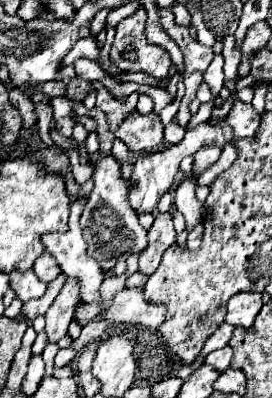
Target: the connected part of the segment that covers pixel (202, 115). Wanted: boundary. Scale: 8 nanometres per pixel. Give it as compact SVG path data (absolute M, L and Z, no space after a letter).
M215 101L203 103L203 105L201 105L201 109L197 111L197 115L193 115L193 117L191 117L189 129L191 129L191 127L197 127L197 125L199 125L199 123L203 123L203 121L207 121L207 119L211 117L211 111L213 111L213 107L215 107Z

